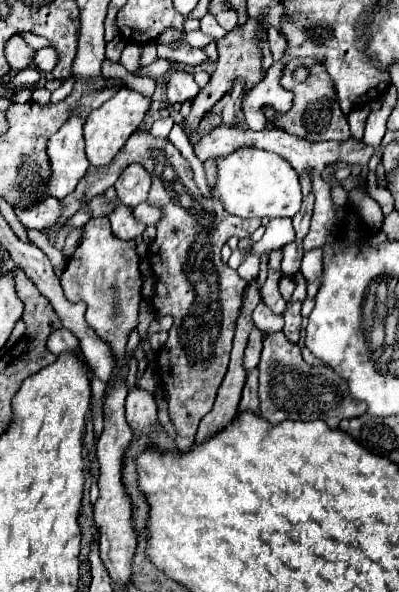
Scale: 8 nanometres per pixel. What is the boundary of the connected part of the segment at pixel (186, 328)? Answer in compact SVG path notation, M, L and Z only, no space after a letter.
M140 128L108 166L88 168L76 190L62 200L66 210L56 226L62 226L66 218L78 212L82 198L92 198L108 190L116 182L118 170L124 170L130 162L138 162L146 172L150 172L152 188L148 202L162 208L162 220L156 224L158 234L148 246L150 264L156 276L156 298L152 298L152 306L158 316L170 314L174 318L174 326L170 328L168 342L158 352L156 362L160 368L160 380L168 394L170 420L178 432L176 448L180 452L188 452L194 444L198 424L202 416L212 410L218 386L226 374L234 324L242 304L242 290L248 284L236 274L236 270L222 264L220 248L230 236L242 238L252 234L260 226L260 220L230 216L218 200L202 198L194 184L192 170L178 148L174 148L168 138L156 138L150 130Z

